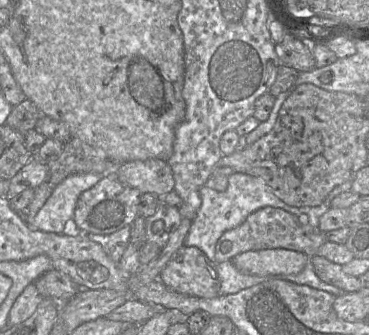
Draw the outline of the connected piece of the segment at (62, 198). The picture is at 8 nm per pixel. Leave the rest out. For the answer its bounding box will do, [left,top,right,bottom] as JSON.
[26,174,104,234]

